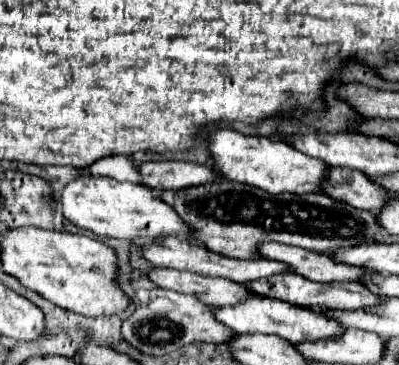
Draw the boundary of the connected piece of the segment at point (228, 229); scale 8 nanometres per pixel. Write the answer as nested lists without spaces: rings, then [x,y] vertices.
[[[220,179],[216,183],[198,187],[162,191],[160,197],[172,205],[194,229],[196,241],[202,239],[210,251],[236,259],[260,259],[260,251],[256,251],[256,247],[266,241],[278,241],[284,245],[296,245],[316,253],[332,255],[332,251],[338,251],[340,247],[372,243],[374,237],[382,231],[378,217],[372,211],[344,207],[344,203],[324,193],[268,195],[256,187]]]

